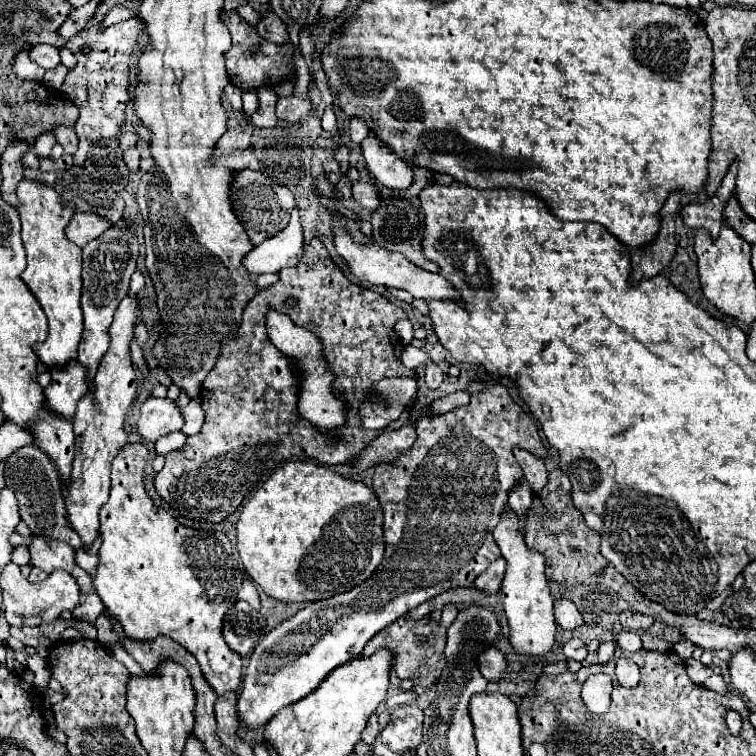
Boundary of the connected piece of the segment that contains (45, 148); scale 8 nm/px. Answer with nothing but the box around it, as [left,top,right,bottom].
[32,132,56,158]

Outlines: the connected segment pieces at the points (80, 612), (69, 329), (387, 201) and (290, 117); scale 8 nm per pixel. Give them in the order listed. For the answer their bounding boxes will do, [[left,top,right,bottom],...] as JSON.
[[72,592,104,624],[18,178,82,366],[372,184,438,272],[276,96,310,124]]

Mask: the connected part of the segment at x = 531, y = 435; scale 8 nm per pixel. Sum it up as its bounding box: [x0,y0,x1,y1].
[238,382,550,728]

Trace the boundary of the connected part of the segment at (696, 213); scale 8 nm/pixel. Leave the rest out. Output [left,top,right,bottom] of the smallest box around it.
[682,162,736,238]

